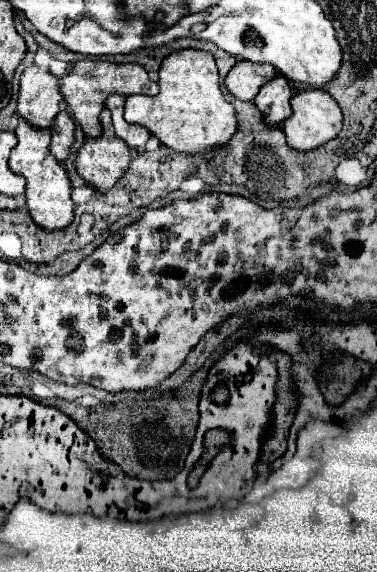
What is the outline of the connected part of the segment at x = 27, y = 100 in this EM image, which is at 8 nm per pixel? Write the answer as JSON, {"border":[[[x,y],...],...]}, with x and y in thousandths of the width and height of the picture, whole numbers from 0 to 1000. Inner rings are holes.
{"border":[[[88,112],[50,143],[45,199],[98,224],[130,224],[156,196],[167,168],[156,161],[156,136],[130,122]]]}

